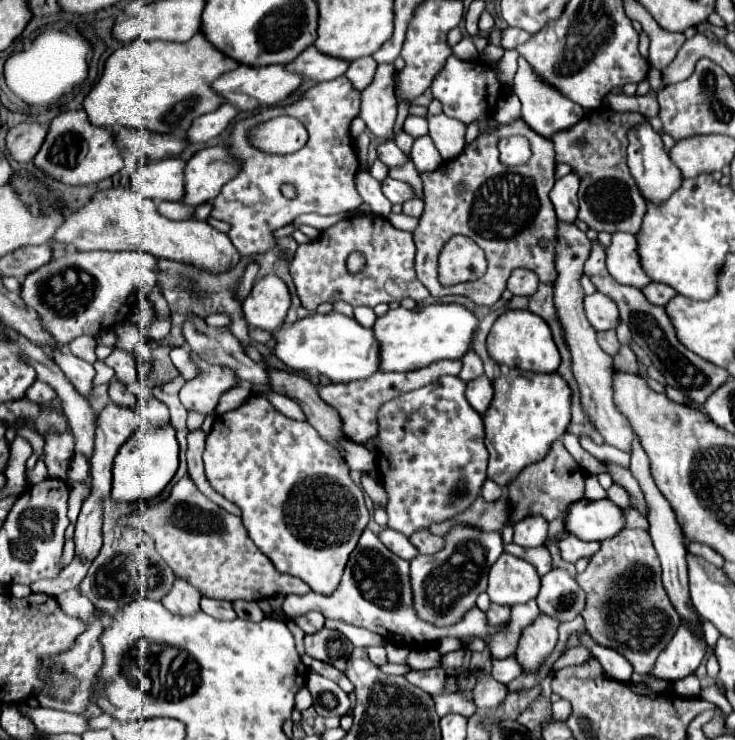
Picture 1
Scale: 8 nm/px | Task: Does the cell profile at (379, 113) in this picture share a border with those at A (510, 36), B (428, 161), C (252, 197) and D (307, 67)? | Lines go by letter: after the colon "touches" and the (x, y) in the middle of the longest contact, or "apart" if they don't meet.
A: apart
B: apart
C: touches (359, 104)
D: apart

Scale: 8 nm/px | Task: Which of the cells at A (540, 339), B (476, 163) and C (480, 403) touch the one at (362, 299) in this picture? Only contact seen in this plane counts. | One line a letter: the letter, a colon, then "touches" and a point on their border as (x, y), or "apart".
A: apart
B: touches (414, 266)
C: apart

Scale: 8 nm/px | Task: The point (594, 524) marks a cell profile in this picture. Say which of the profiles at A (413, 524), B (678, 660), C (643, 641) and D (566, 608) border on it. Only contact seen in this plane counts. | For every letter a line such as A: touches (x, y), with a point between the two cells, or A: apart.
A: apart
B: apart
C: touches (615, 536)
D: apart

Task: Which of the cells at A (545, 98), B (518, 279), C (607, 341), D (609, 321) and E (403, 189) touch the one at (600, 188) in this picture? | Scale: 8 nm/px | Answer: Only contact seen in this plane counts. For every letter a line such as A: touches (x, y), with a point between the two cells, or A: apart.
A: touches (569, 128)
B: apart
C: apart
D: apart
E: apart

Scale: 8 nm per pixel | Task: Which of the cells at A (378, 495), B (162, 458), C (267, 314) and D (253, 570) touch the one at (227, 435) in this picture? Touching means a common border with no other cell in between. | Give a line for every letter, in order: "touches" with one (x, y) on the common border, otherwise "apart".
A: touches (363, 491)
B: apart
C: apart
D: touches (269, 557)

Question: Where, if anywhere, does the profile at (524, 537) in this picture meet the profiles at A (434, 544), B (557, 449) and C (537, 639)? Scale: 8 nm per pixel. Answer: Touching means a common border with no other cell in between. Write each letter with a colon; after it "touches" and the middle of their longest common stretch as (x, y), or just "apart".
A: apart
B: touches (532, 516)
C: apart

